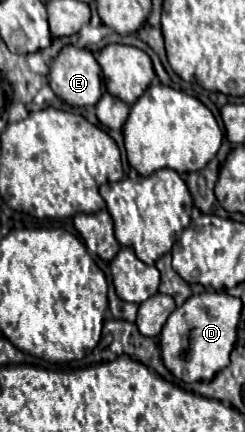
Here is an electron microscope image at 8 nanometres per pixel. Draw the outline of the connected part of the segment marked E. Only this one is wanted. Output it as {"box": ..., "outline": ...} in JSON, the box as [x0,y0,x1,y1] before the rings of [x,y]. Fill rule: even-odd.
{"box":[50,47,104,107],"outline":[[[64,47],[50,65],[52,91],[72,107],[96,105],[104,95],[102,69],[88,49]]]}

